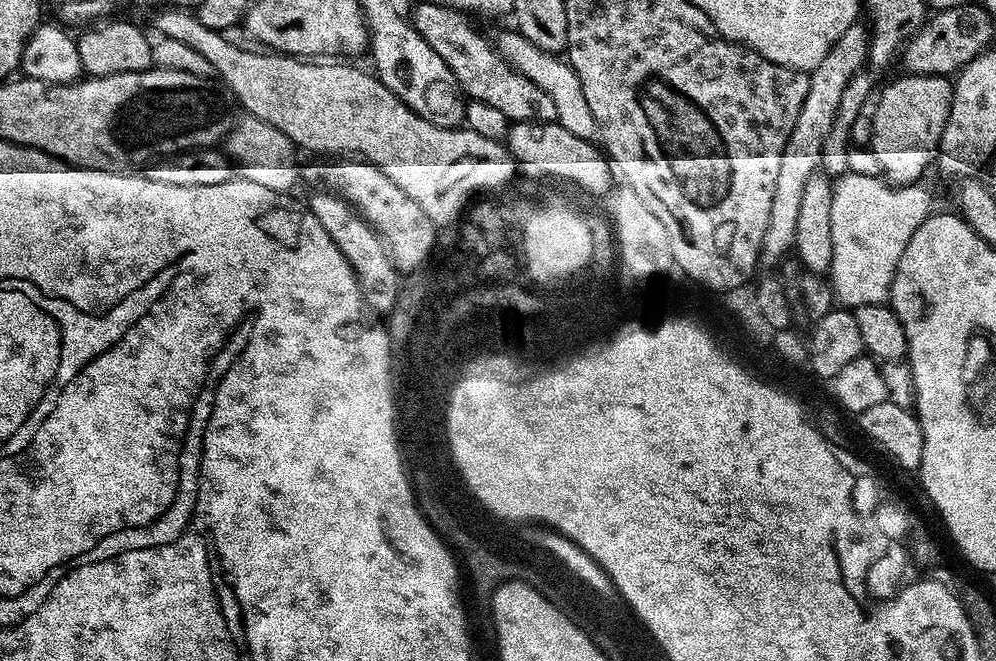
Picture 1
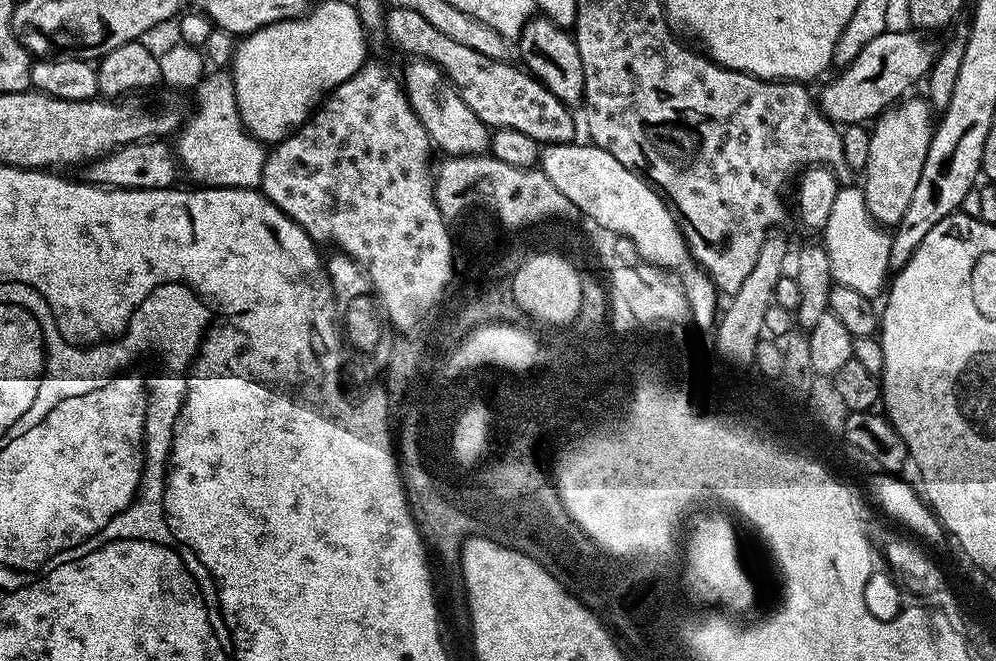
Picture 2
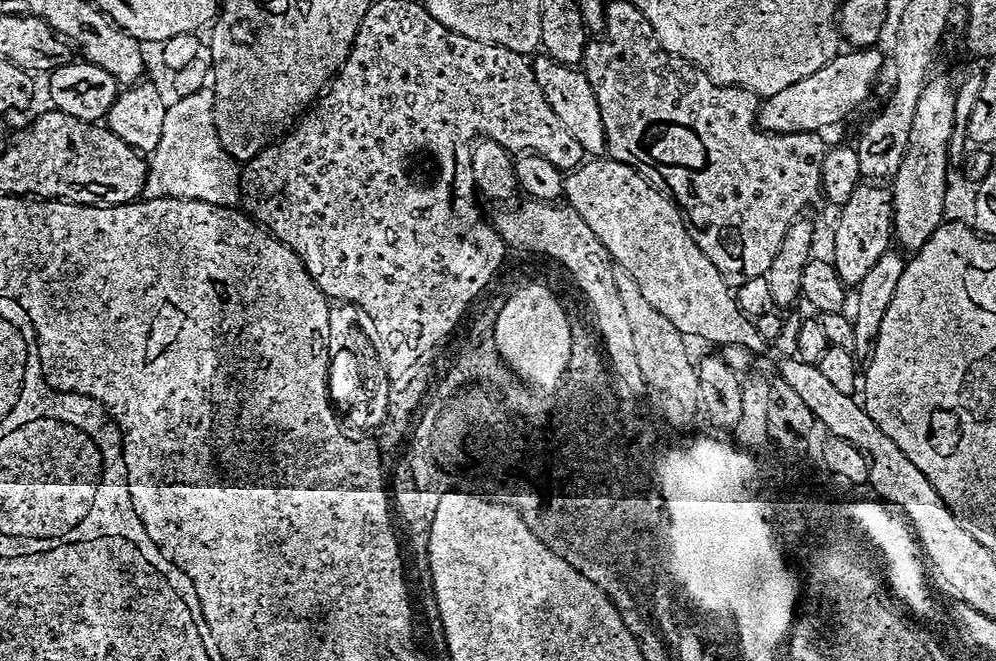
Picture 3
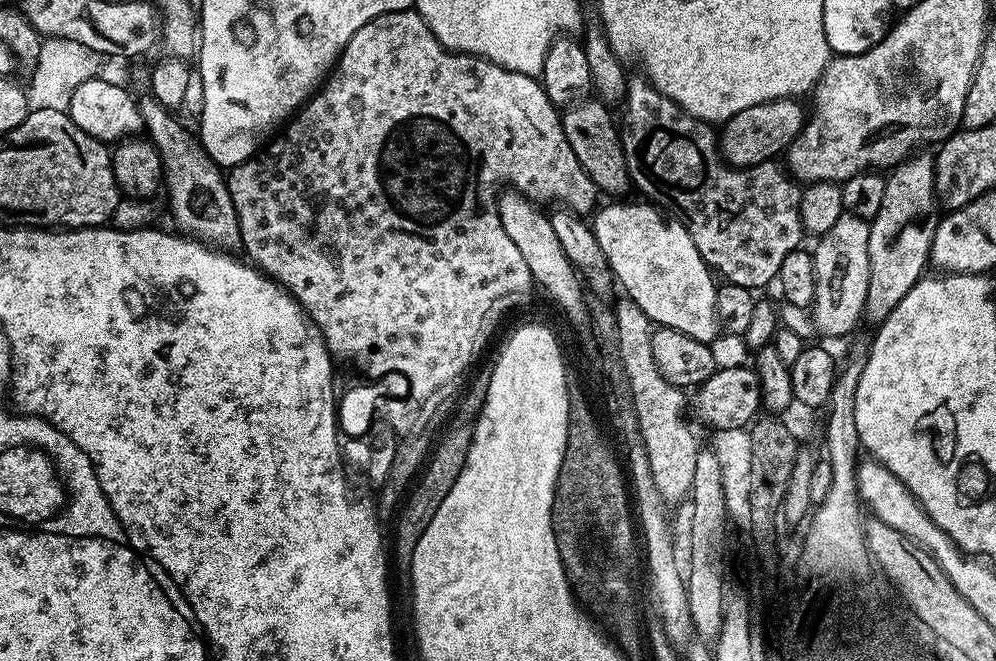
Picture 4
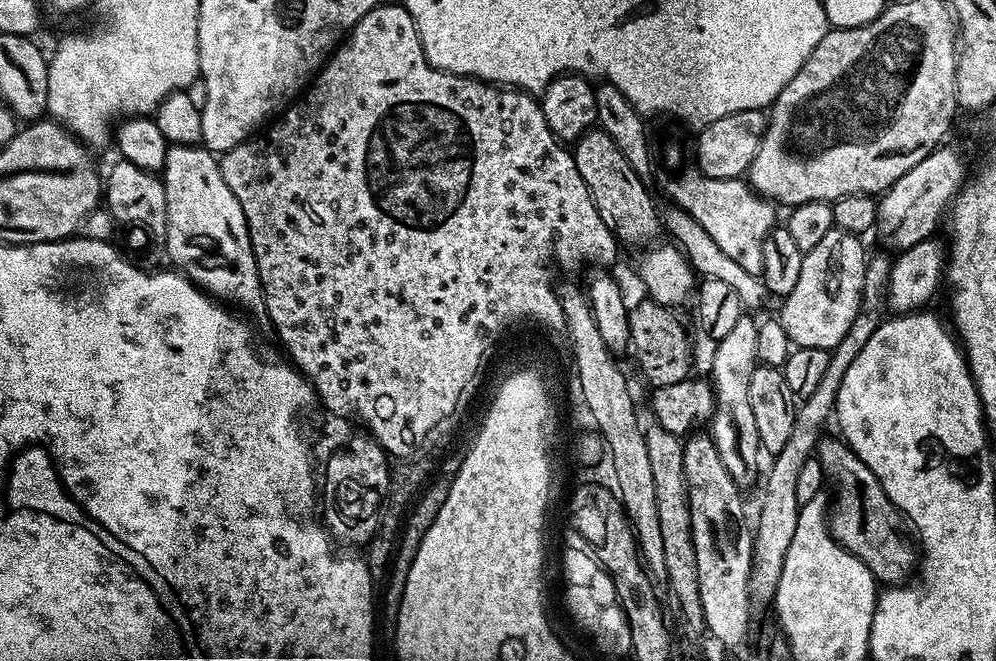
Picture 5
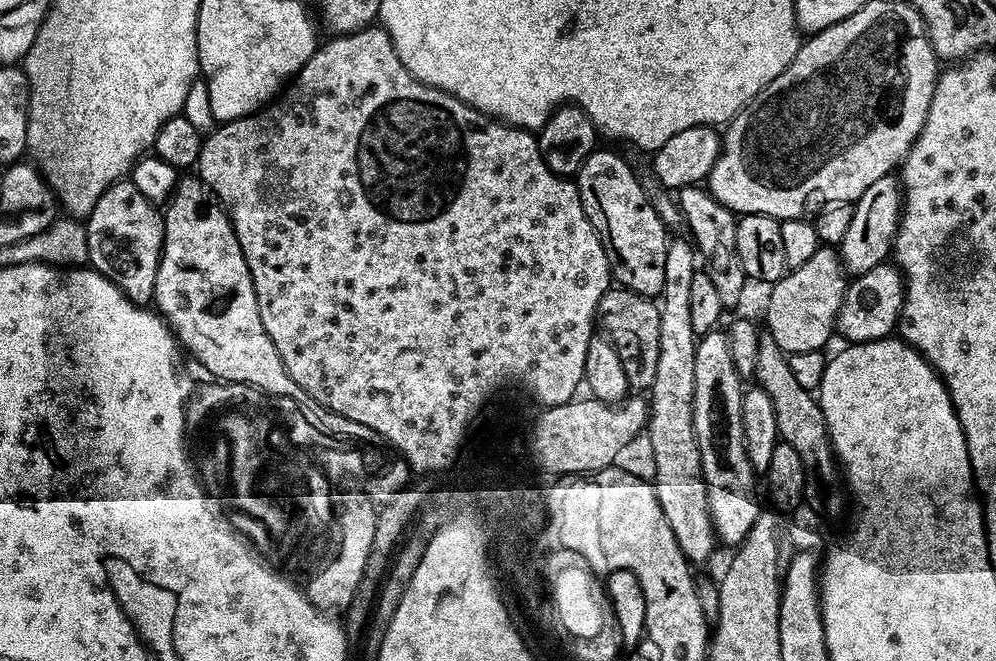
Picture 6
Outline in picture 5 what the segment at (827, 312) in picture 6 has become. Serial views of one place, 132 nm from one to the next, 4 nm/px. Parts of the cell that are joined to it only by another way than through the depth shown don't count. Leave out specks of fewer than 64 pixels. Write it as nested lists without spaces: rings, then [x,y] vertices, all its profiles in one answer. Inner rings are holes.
[[[832,227],[822,242],[804,254],[798,283],[783,297],[784,305],[778,318],[786,330],[789,341],[798,348],[833,349],[846,338],[854,318],[864,303],[864,279],[868,262],[864,244],[859,235]]]

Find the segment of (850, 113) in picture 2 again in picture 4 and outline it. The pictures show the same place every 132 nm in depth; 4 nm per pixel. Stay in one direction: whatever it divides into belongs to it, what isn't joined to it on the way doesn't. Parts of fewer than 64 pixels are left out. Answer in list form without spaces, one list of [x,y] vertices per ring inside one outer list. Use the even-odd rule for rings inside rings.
[[[796,98],[774,100],[770,104],[750,106],[734,114],[734,118],[723,125],[722,135],[719,137],[723,159],[733,168],[752,168],[755,164],[779,157],[779,152],[781,155],[788,149],[804,129],[806,108],[800,103]]]

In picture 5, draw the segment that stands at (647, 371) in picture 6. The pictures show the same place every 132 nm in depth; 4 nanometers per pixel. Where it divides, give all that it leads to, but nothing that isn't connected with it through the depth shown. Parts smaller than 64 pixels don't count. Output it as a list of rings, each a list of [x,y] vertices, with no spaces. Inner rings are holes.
[[[644,298],[641,304],[631,305],[628,321],[630,322],[630,344],[640,355],[652,384],[659,386],[687,380],[692,371],[692,344],[688,341],[688,332],[680,325],[671,307],[658,304],[651,298]]]

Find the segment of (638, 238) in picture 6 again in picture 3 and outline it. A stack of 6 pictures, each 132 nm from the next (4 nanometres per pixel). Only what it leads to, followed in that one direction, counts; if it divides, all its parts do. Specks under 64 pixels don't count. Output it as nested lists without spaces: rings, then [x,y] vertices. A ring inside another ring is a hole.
[[[543,54],[537,55],[535,59],[531,61],[531,66],[538,78],[538,86],[542,86],[542,94],[546,94],[550,110],[558,114],[558,122],[562,122],[562,126],[574,134],[574,139],[581,144],[585,154],[592,158],[603,157],[608,147],[606,126],[602,126],[602,110],[598,110],[598,98],[594,98],[588,76],[579,67],[554,62],[554,58]]]

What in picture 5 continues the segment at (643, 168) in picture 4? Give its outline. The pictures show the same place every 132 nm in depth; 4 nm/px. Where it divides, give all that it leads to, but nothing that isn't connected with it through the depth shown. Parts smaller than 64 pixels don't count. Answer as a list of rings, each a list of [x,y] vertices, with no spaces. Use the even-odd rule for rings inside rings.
[[[664,136],[654,144],[655,183],[672,192],[677,209],[684,209],[706,230],[719,248],[730,256],[743,270],[759,277],[762,273],[762,246],[769,232],[777,227],[777,205],[767,196],[760,195],[743,179],[710,178],[690,159],[680,140]]]

